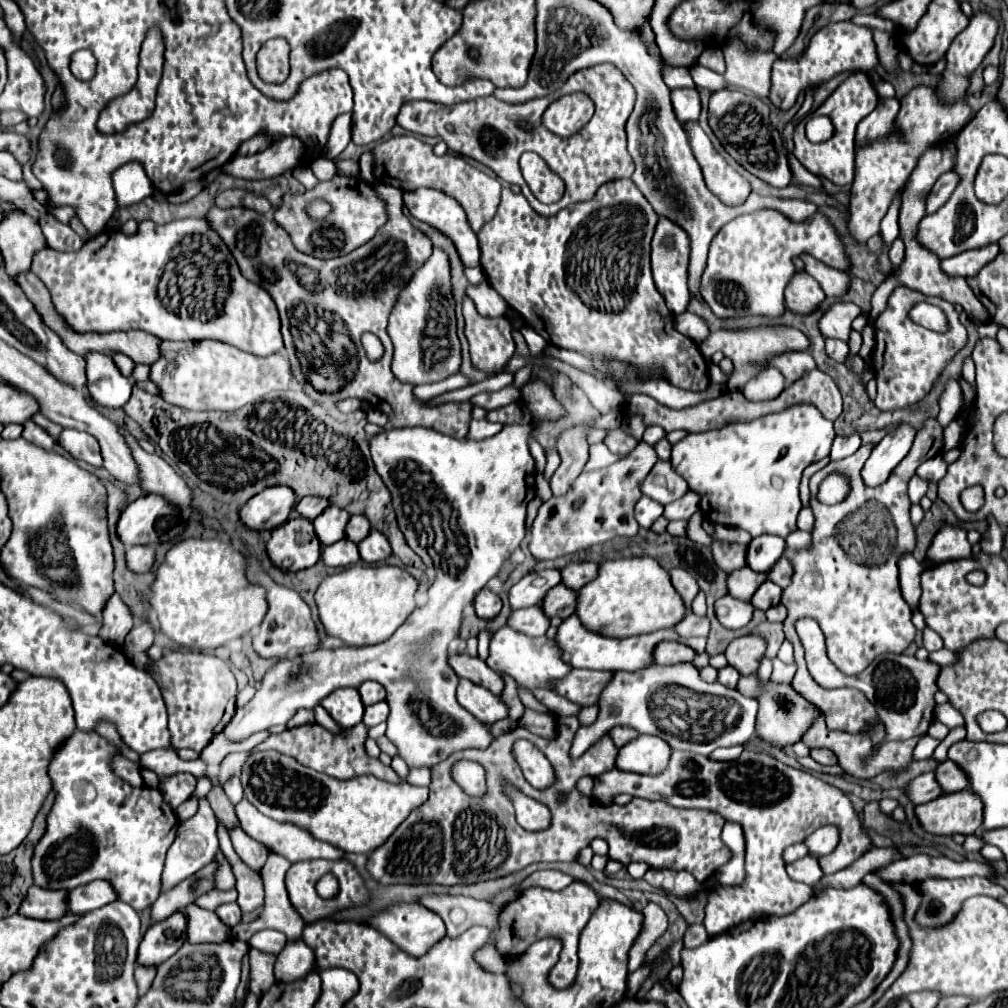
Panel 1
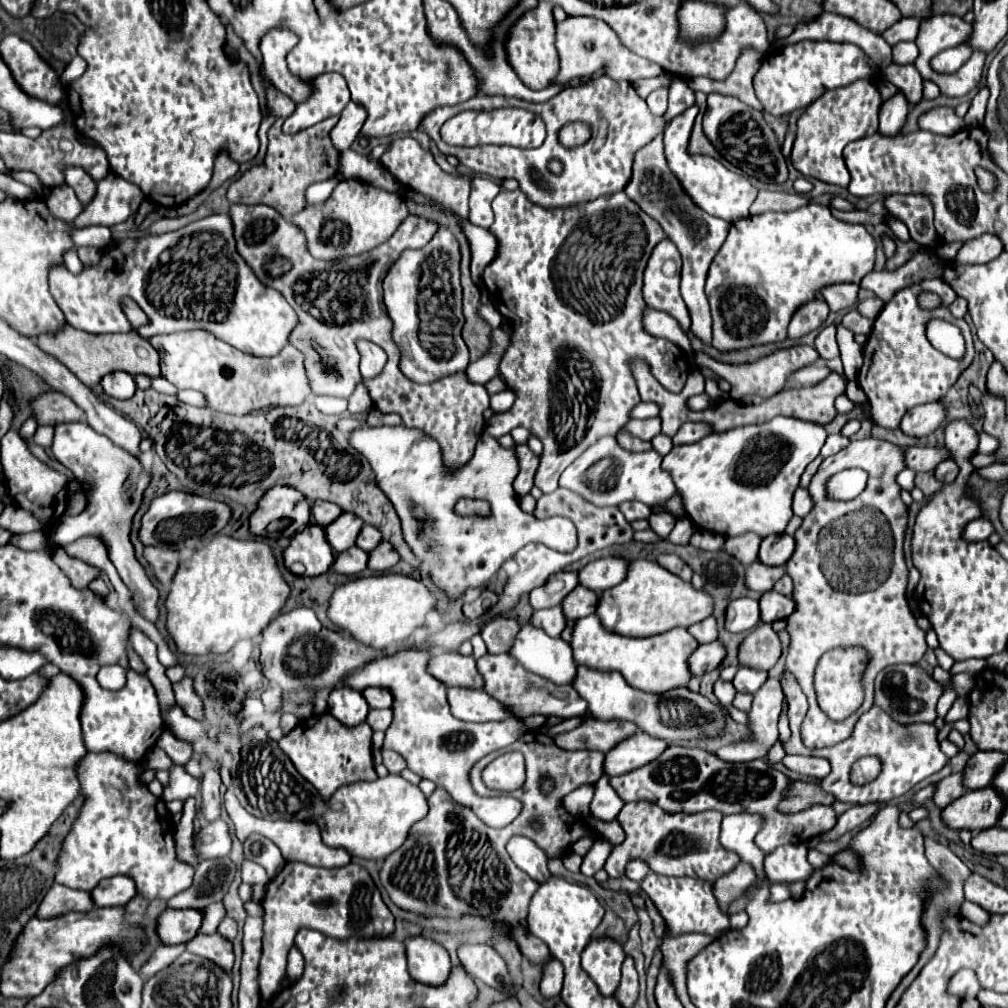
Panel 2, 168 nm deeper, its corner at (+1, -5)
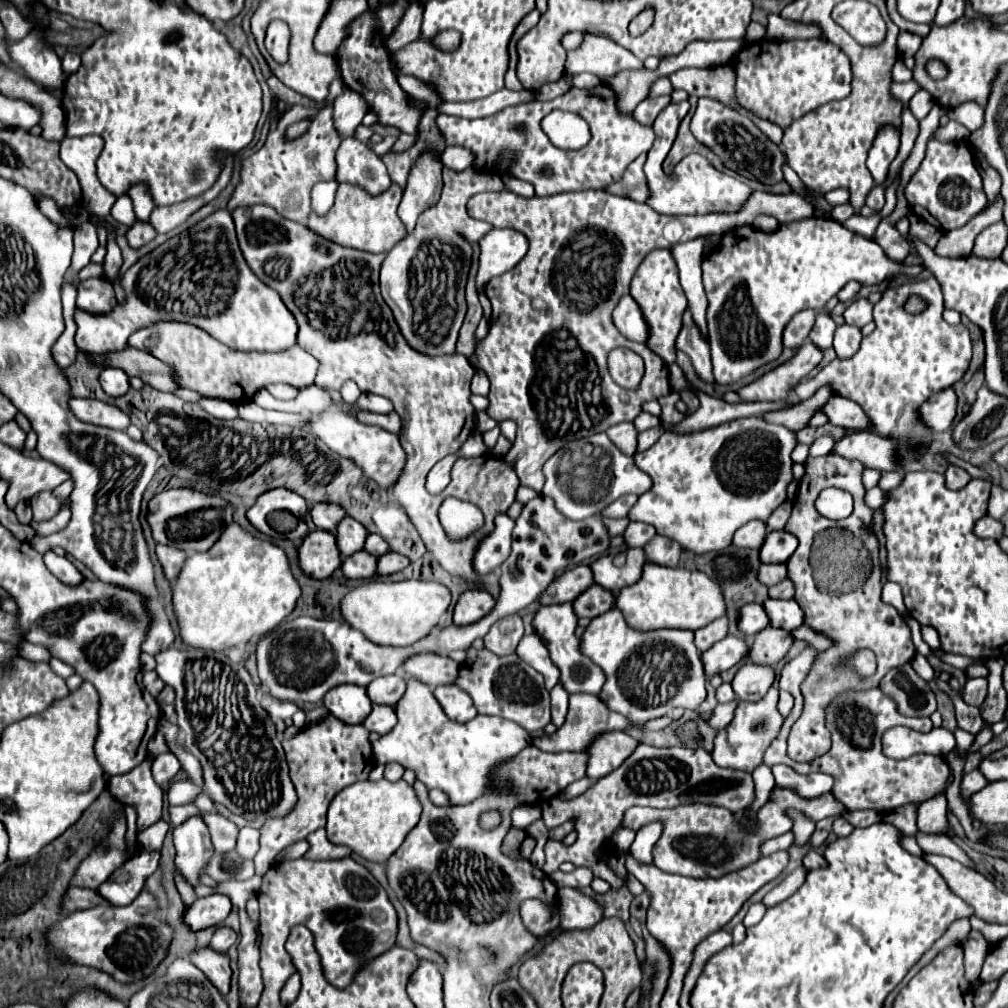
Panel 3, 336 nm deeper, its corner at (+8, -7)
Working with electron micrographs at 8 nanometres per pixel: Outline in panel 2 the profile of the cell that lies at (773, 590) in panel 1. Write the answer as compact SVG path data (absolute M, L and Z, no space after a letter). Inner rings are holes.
M767 591L759 599L759 607L761 607L761 621L773 623L777 619L785 619L787 615L791 615L791 609L795 609L795 601L781 593Z

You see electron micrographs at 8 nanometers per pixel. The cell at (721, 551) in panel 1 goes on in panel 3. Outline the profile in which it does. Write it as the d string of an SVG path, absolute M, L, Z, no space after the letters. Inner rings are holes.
M752 519L746 525L742 525L736 533L734 533L734 547L750 547L750 549L758 549L762 547L764 539L768 535L768 527L764 525L764 521Z

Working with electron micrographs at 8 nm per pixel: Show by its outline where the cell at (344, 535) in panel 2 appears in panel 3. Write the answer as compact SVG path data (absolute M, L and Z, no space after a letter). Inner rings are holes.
M346 517L336 529L336 539L340 545L340 553L344 553L344 557L362 551L366 537L368 537L368 529L352 517Z

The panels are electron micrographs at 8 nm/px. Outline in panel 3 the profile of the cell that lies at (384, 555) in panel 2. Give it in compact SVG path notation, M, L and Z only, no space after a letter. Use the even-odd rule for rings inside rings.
M388 551L384 557L378 557L378 573L380 575L398 573L398 571L406 569L408 565L410 565L410 559L400 553L394 553L394 551Z

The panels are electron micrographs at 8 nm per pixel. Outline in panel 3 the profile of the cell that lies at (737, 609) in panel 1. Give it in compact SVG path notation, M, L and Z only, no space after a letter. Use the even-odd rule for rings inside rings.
M744 605L744 609L740 609L740 621L738 621L738 627L742 629L744 635L756 635L760 633L762 629L766 629L770 625L770 619L768 615L764 613L764 607L762 605Z

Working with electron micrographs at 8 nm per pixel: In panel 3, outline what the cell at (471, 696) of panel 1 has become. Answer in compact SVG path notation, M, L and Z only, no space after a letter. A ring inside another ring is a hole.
M454 683L452 685L438 685L434 689L434 697L438 699L438 703L442 705L444 713L452 719L452 721L458 721L458 723L466 723L470 719L474 719L478 713L476 713L476 707L472 703L472 699L468 697L468 693L464 693L460 687L456 687Z

